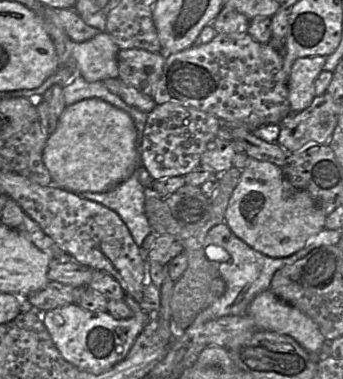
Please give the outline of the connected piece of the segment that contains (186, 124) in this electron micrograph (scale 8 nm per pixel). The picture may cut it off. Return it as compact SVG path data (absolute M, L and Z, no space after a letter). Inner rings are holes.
M169 102L155 105L143 130L140 163L154 180L184 176L200 165L202 154L219 129L219 118L208 112Z

